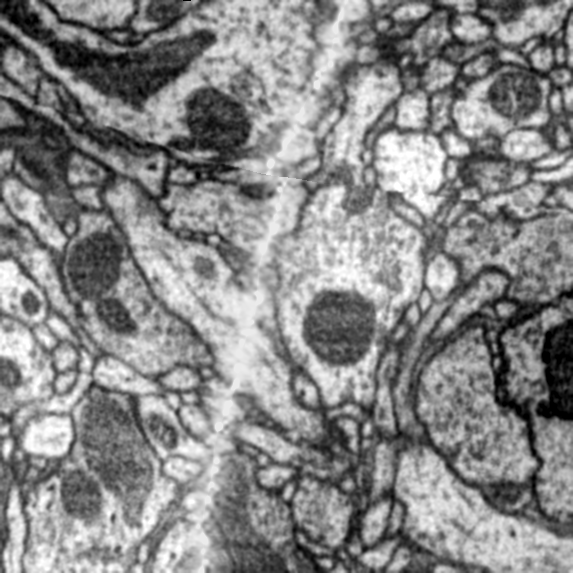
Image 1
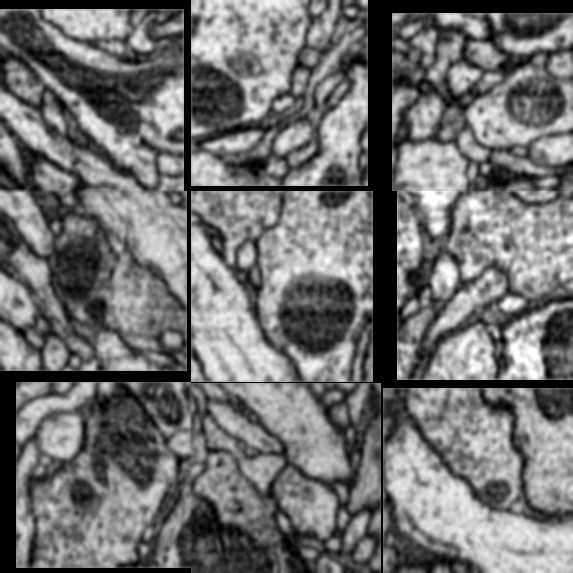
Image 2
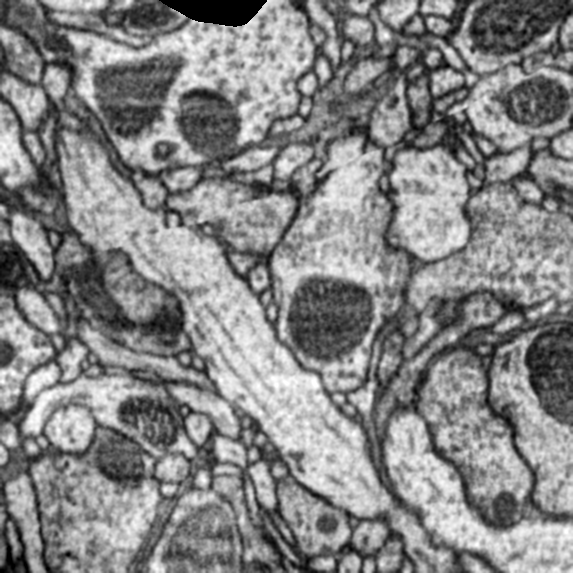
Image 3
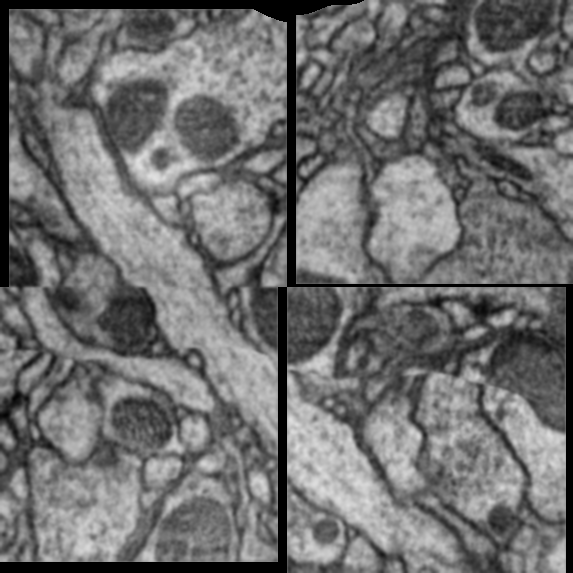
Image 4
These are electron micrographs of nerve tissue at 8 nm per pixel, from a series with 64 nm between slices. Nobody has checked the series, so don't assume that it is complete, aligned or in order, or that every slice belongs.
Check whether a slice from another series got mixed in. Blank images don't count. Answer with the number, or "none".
none

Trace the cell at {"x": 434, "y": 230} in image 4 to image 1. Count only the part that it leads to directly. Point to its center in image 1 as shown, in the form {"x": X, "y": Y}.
{"x": 409, "y": 166}

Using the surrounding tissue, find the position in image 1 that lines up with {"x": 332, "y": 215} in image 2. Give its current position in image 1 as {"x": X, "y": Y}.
{"x": 352, "y": 226}

